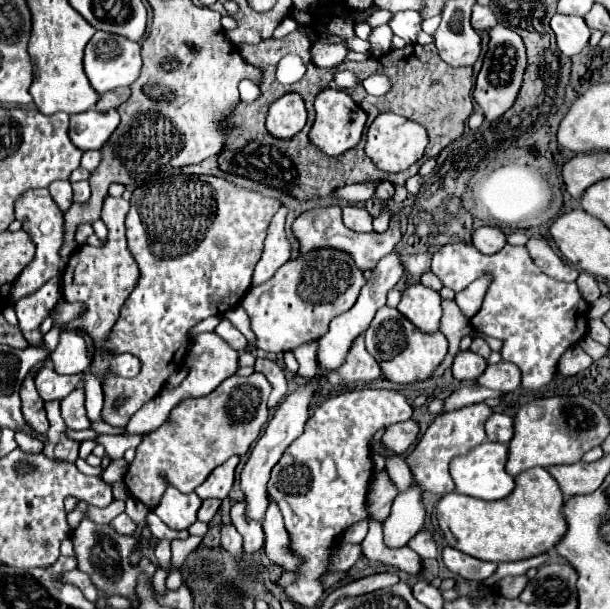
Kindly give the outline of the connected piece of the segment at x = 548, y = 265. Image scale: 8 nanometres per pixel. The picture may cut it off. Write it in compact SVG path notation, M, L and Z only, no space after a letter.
M531 238L531 240L527 242L527 250L529 250L531 258L535 260L535 264L537 264L547 276L551 276L551 278L555 278L555 280L563 280L563 282L575 282L575 280L577 280L579 272L577 272L577 270L571 270L571 266L565 264L545 240Z

